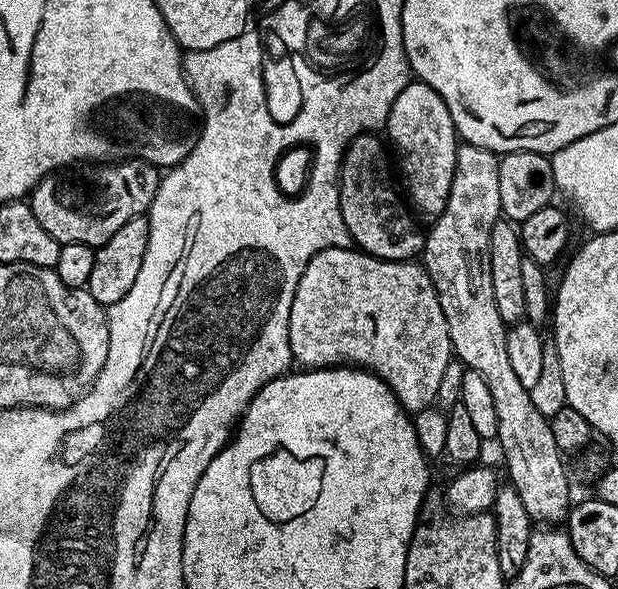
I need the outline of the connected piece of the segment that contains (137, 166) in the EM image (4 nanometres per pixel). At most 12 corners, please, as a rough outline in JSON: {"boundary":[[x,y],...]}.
{"boundary":[[137,157],[44,176],[28,202],[57,243],[97,249],[149,212]]}

